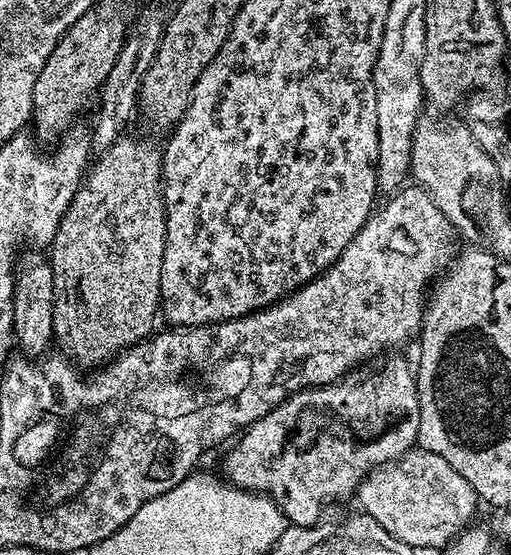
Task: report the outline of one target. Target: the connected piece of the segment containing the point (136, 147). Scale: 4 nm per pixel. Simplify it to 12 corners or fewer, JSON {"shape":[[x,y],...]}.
{"shape":[[121,136],[51,246],[53,340],[85,371],[149,337],[163,153]]}

